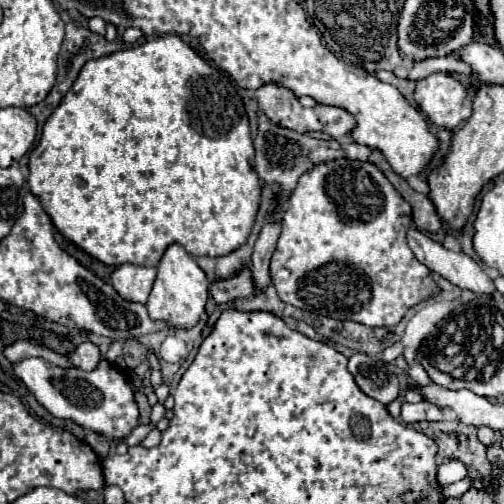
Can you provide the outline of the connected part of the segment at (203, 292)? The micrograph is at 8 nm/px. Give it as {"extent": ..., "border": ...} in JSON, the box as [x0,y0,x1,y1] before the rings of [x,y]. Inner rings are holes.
{"extent":[147,244,209,328],"border":[[[171,244],[159,266],[157,266],[157,278],[153,284],[153,290],[147,300],[147,310],[153,320],[165,320],[171,322],[175,328],[191,328],[199,322],[199,316],[205,312],[205,304],[209,298],[209,278],[199,268],[199,264],[191,258],[191,254],[185,252],[181,244]]]}

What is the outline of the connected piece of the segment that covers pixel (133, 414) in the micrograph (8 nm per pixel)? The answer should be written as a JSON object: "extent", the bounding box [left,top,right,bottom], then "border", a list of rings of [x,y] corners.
{"extent":[13,358,139,438],"border":[[[23,358],[19,362],[13,362],[13,374],[23,380],[37,402],[43,404],[43,408],[49,410],[55,418],[69,418],[83,428],[105,434],[107,438],[127,438],[131,430],[139,426],[139,410],[133,398],[133,390],[127,384],[125,376],[109,366],[107,360],[101,360],[101,364],[91,372],[69,368],[69,384],[67,370],[49,364],[43,358]]]}

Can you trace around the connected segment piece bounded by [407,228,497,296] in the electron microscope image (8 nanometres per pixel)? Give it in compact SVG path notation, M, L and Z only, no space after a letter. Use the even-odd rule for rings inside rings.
M415 228L409 230L407 242L421 264L425 264L431 272L443 276L451 284L475 294L493 296L493 292L497 292L493 278L467 254L451 252L443 244L433 242Z

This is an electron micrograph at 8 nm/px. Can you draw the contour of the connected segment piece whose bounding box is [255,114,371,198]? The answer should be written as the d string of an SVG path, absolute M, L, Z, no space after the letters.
M267 114L259 116L259 130L255 136L255 170L259 174L259 178L267 184L277 184L281 198L285 198L287 194L293 192L295 182L299 180L299 176L303 172L307 172L311 166L315 166L315 162L325 162L327 158L351 158L351 160L369 160L371 148L357 144L353 140L349 142L337 142L333 138L329 140L317 140L311 138L307 134L289 130L289 128L281 128L277 124L273 124L269 120Z

